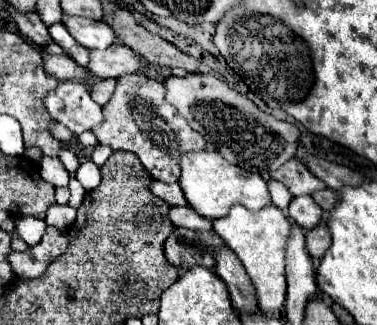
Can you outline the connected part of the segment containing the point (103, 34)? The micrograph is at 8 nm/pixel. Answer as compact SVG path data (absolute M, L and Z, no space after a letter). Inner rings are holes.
M63 16L63 24L69 30L69 34L85 48L107 48L113 44L115 34L105 22L79 18L79 16Z

